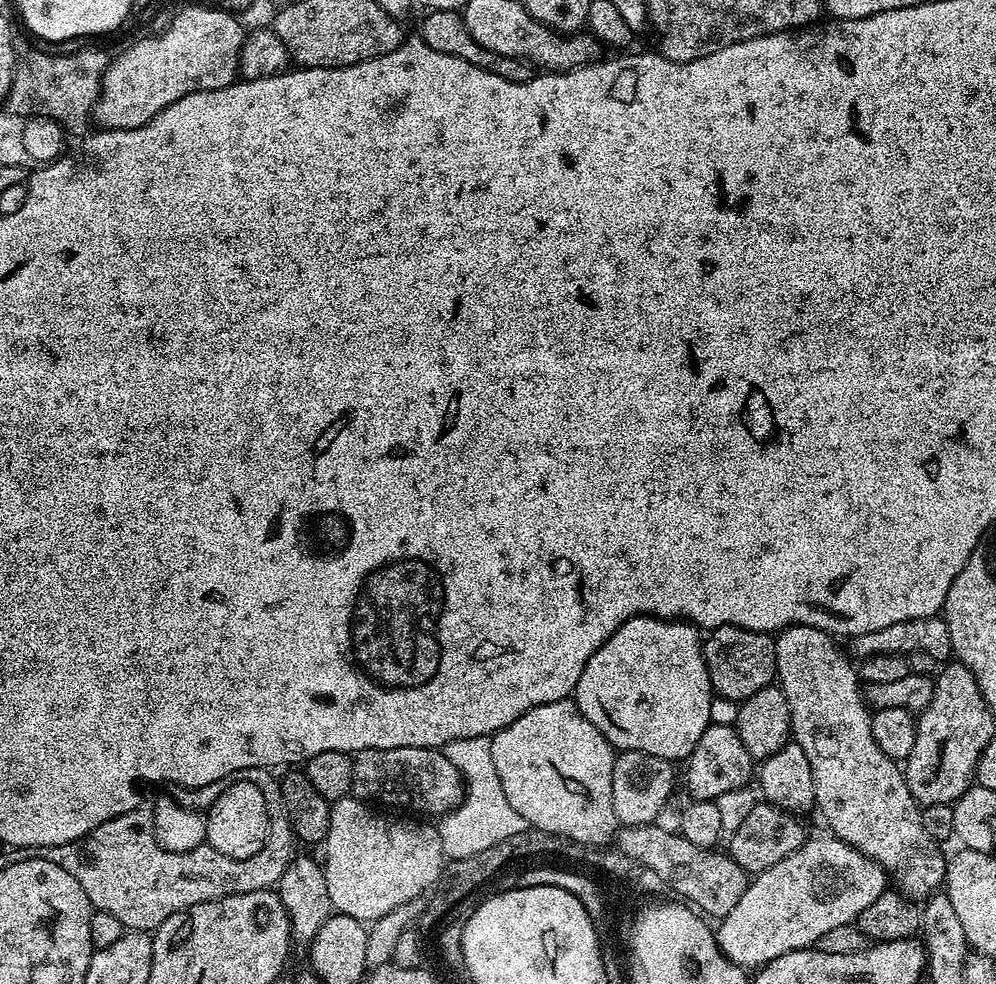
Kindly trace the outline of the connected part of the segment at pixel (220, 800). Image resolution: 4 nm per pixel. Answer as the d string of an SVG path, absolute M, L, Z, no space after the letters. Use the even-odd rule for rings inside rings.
M238 778L231 781L213 802L209 812L205 813L205 843L222 853L224 857L235 861L245 861L265 849L270 828L268 808L270 801L262 794L252 778Z

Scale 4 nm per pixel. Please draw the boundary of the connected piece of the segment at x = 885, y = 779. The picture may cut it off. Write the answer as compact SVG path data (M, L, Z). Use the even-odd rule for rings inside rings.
M791 624L788 628L782 628L774 636L776 642L776 675L778 686L786 694L786 702L790 706L790 736L798 746L805 751L806 759L810 762L810 771L814 778L814 805L815 811L820 811L822 819L828 823L827 831L831 835L838 837L842 842L846 842L850 846L854 846L854 850L858 850L862 854L866 854L866 858L870 858L874 862L878 862L889 877L894 881L895 887L899 892L908 897L909 900L923 902L928 897L941 891L944 883L944 875L948 869L948 862L945 853L940 853L941 845L935 840L931 840L926 834L926 829L922 827L922 814L920 813L921 805L917 804L916 799L910 794L910 786L906 786L906 778L904 777L904 769L897 761L891 760L886 754L882 754L880 744L874 742L874 734L872 733L872 712L866 703L865 693L860 692L861 677L858 675L857 669L852 669L853 661L844 657L844 652L839 648L837 641L831 632L823 632L820 628L814 626L806 626L805 624Z

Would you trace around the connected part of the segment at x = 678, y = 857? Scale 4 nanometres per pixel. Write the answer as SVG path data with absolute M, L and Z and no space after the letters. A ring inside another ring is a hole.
M653 823L621 827L618 849L627 858L634 859L641 869L649 868L662 883L669 884L680 895L677 897L695 906L708 918L730 914L730 910L738 906L738 898L746 894L750 883L749 873L744 872L727 851L694 846L694 842L686 842L680 833L667 833Z

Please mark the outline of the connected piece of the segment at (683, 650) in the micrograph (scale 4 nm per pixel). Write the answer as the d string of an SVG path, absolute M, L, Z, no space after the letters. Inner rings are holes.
M635 616L627 620L586 662L574 693L576 705L589 722L612 745L625 752L645 752L663 760L687 761L698 746L698 738L713 723L714 693L704 661L701 629L682 620L660 620L657 616Z

